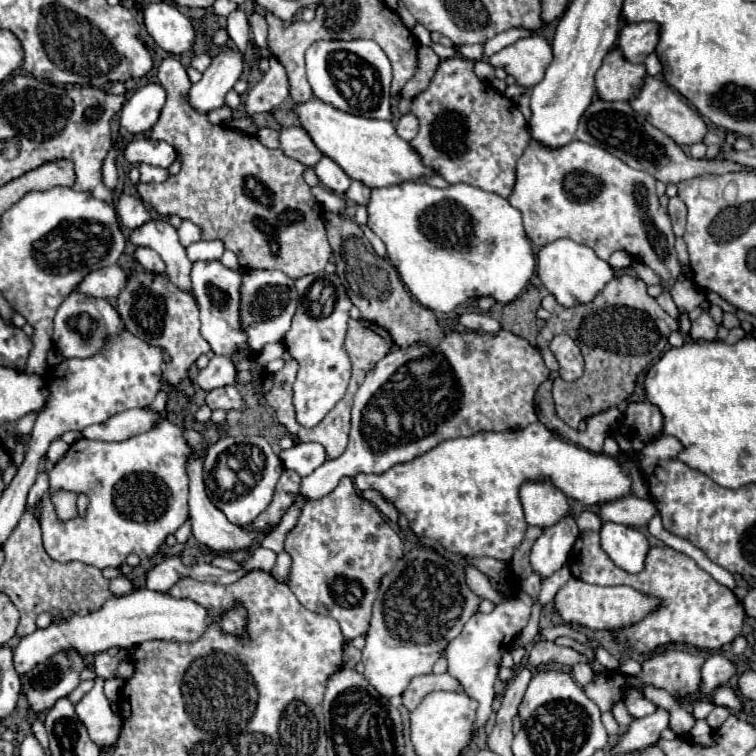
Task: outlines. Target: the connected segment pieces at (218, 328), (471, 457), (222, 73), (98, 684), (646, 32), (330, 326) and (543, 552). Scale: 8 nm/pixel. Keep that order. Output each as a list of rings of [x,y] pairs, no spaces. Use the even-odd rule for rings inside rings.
[[[193,262],[191,270],[193,294],[197,298],[201,310],[201,334],[211,344],[215,354],[235,354],[241,356],[237,362],[237,370],[249,368],[253,356],[243,354],[245,346],[245,332],[239,322],[239,286],[241,286],[241,272],[225,268],[221,262]]]
[[[533,422],[519,432],[479,432],[467,438],[445,440],[433,450],[413,460],[389,468],[385,474],[359,474],[355,478],[355,486],[359,490],[379,490],[385,500],[393,502],[397,510],[405,514],[405,518],[409,520],[409,528],[417,536],[425,536],[439,542],[451,554],[491,556],[495,560],[509,562],[513,550],[521,544],[527,530],[527,522],[523,518],[523,508],[519,502],[519,486],[525,480],[543,478],[551,478],[551,482],[559,490],[563,490],[565,496],[575,498],[583,506],[615,502],[617,498],[625,498],[631,494],[631,474],[623,464],[619,464],[613,456],[595,454],[561,440],[559,436],[549,432],[541,422]]]
[[[223,48],[203,72],[203,78],[189,88],[189,104],[199,114],[209,114],[225,106],[227,92],[235,86],[241,74],[241,54],[233,48]]]
[[[97,678],[91,692],[83,696],[79,704],[75,704],[75,712],[79,720],[89,730],[91,740],[101,750],[113,750],[121,732],[121,718],[111,710],[109,700],[103,694],[103,680]]]
[[[637,22],[637,24],[625,24],[619,32],[619,48],[623,56],[633,62],[641,64],[649,54],[655,52],[659,42],[659,24],[657,22]]]
[[[317,272],[303,276],[295,280],[295,290],[299,294],[297,312],[283,342],[287,352],[299,362],[297,380],[293,384],[293,406],[297,422],[305,428],[313,428],[343,398],[349,384],[351,364],[347,352],[343,350],[343,340],[347,332],[349,308],[353,304],[337,274]]]
[[[571,514],[561,518],[557,524],[545,528],[543,536],[537,538],[531,550],[533,572],[541,574],[541,578],[547,578],[555,570],[559,570],[567,562],[569,550],[577,536],[579,536],[579,528]]]

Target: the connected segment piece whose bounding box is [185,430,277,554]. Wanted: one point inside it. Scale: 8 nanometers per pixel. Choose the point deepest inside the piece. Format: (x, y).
(210, 527)

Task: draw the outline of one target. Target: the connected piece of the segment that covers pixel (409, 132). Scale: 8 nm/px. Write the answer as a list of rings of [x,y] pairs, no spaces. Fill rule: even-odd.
[[[405,114],[405,116],[401,116],[401,118],[395,122],[395,130],[397,130],[397,134],[399,134],[403,140],[409,142],[409,140],[417,134],[419,122],[417,122],[417,118],[415,118],[413,114]]]

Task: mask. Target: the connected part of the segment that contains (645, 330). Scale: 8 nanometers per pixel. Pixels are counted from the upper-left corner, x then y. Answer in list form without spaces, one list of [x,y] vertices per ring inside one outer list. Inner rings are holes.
[[[629,274],[613,278],[589,304],[561,310],[557,300],[549,294],[543,298],[541,306],[551,312],[547,326],[543,326],[543,330],[537,334],[537,344],[541,350],[549,354],[549,340],[563,330],[577,342],[585,358],[585,374],[579,380],[553,380],[557,416],[571,428],[577,428],[583,418],[623,402],[633,392],[639,374],[645,372],[653,360],[661,358],[661,354],[669,348],[669,324],[673,324],[673,330],[679,330],[679,320],[665,314],[657,300],[647,296],[647,286],[641,278]]]

